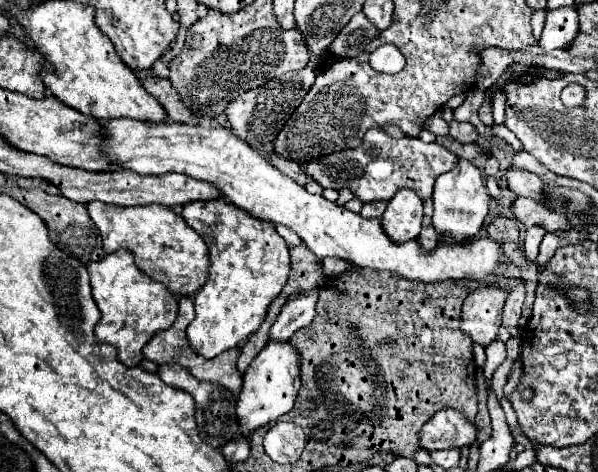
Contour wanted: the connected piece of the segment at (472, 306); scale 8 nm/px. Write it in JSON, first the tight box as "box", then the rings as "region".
{"box":[460,286,508,346],"region":[[[508,286],[500,288],[478,288],[474,290],[462,306],[460,328],[472,342],[480,346],[490,346],[500,330],[502,306],[506,300]]]}

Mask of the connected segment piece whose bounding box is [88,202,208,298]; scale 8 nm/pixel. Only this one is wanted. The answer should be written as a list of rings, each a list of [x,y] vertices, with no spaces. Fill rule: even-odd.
[[[90,202],[88,214],[100,230],[104,250],[110,254],[118,248],[134,252],[136,264],[150,278],[162,282],[174,296],[194,296],[208,280],[208,248],[182,216],[164,206],[112,206]]]

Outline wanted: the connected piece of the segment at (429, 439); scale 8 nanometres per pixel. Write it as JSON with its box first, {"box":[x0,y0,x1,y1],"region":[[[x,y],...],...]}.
{"box":[420,408,478,450],"region":[[[444,408],[436,412],[420,432],[420,448],[424,450],[444,450],[444,448],[464,448],[476,442],[478,428],[474,420],[466,420],[462,412]]]}

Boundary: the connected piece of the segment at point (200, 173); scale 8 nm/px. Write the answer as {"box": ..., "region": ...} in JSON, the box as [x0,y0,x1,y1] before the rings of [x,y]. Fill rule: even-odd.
{"box":[102,118,506,286],"region":[[[132,118],[110,120],[108,124],[104,124],[104,128],[108,142],[102,146],[102,150],[120,168],[154,176],[182,172],[196,180],[208,180],[210,184],[220,188],[220,192],[228,196],[238,208],[246,210],[254,218],[292,228],[318,258],[334,256],[348,260],[360,268],[388,270],[406,280],[420,280],[426,284],[452,280],[456,284],[478,282],[480,286],[484,286],[492,284],[494,276],[500,276],[500,256],[504,254],[506,242],[494,240],[490,236],[466,242],[442,236],[430,252],[426,252],[418,244],[418,238],[402,244],[392,242],[378,218],[362,218],[360,214],[354,214],[344,206],[326,200],[322,194],[310,194],[304,186],[280,174],[280,170],[266,162],[262,154],[234,136],[232,130],[196,128],[178,122],[146,124]]]}

